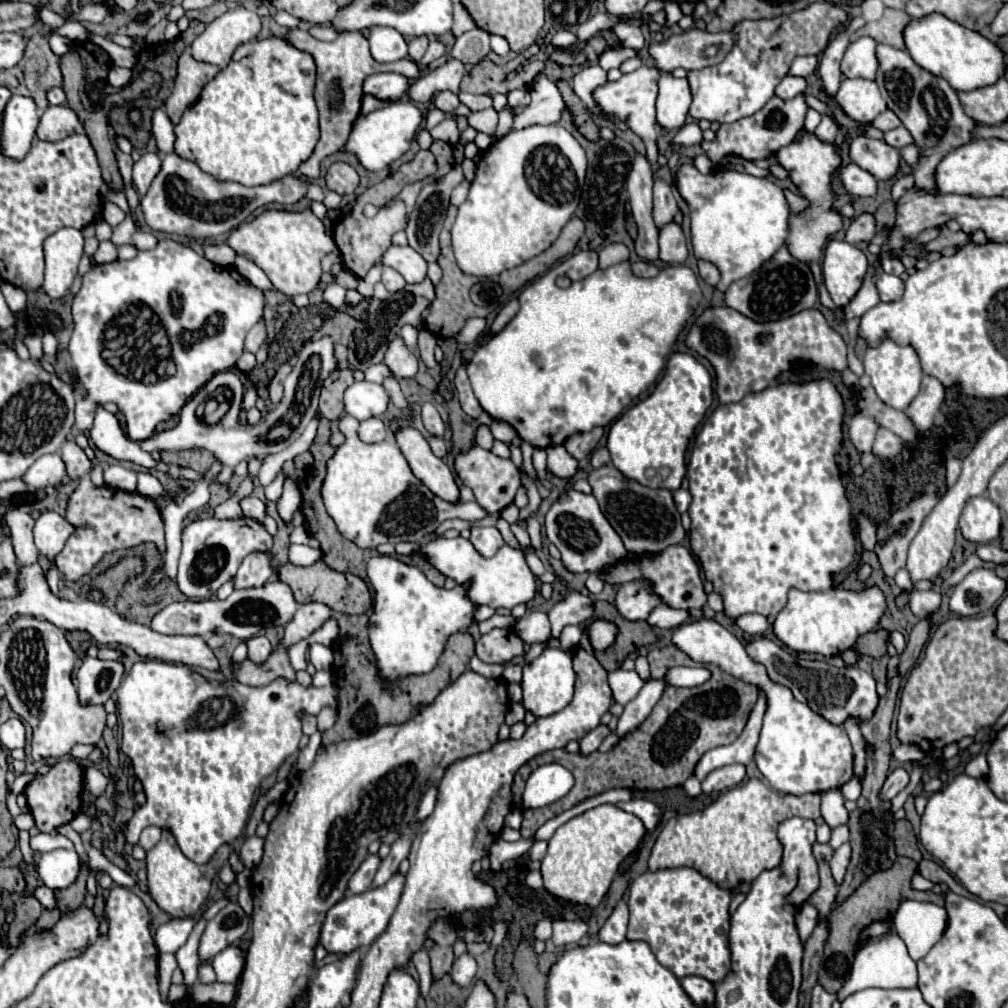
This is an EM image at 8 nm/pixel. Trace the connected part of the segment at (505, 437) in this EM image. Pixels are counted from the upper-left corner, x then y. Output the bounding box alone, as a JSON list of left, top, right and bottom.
[490,421,518,442]

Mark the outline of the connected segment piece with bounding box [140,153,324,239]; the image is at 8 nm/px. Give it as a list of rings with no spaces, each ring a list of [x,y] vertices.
[[[170,153],[164,155],[160,173],[154,177],[148,193],[140,199],[140,209],[144,213],[146,225],[152,231],[192,239],[212,239],[240,227],[246,221],[246,217],[250,217],[258,207],[270,203],[280,203],[286,207],[298,203],[300,199],[322,201],[324,191],[318,183],[308,181],[306,177],[292,177],[292,175],[256,187],[246,187],[234,181],[220,181],[204,173],[194,161]]]

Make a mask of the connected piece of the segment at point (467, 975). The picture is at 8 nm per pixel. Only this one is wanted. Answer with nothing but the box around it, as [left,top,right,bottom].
[452,953,476,985]

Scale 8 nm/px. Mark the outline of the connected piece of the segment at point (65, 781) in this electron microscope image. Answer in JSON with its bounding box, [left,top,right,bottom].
[24,761,84,833]

